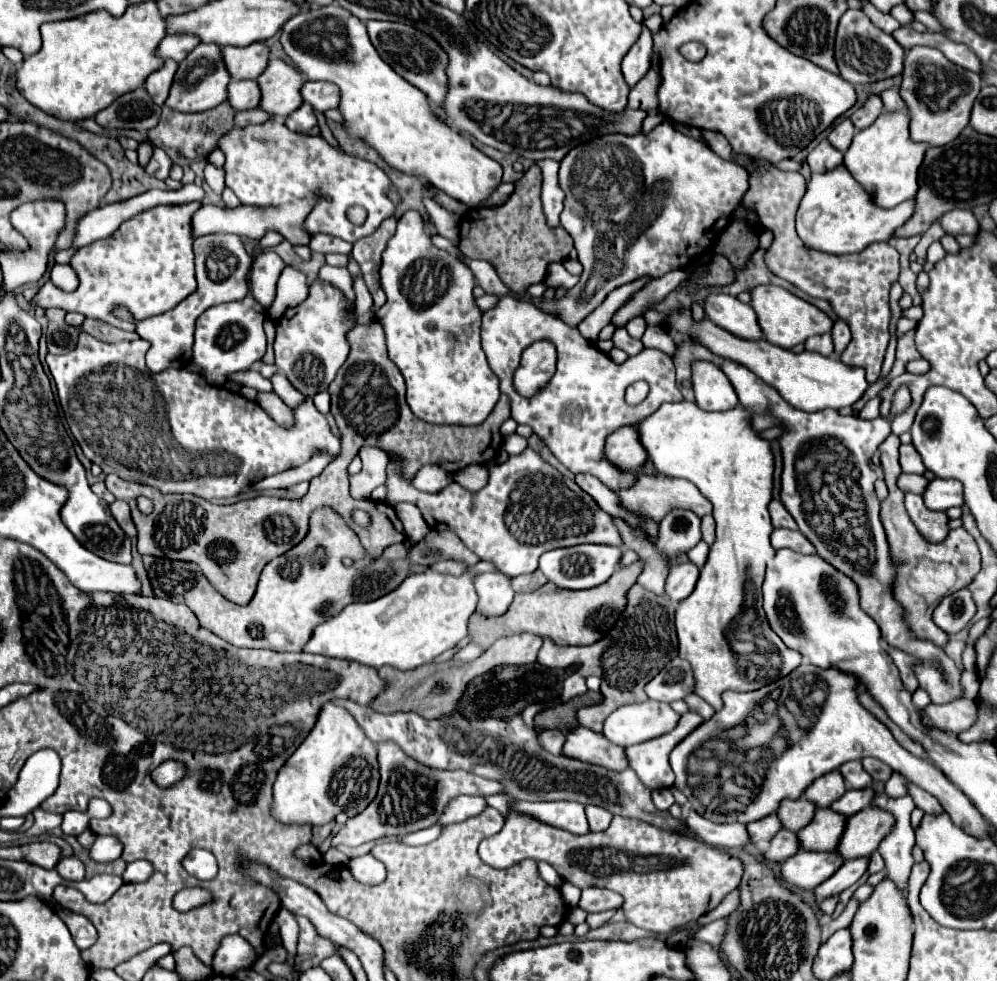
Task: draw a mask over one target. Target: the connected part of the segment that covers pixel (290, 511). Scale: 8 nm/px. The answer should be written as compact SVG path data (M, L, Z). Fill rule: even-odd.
M340 453L325 467L320 476L310 481L306 495L296 501L260 495L254 499L238 501L234 505L212 505L210 501L196 495L160 495L158 489L124 481L118 475L108 475L106 487L114 493L116 499L124 499L130 505L132 519L138 529L138 551L142 555L196 561L208 581L212 581L212 585L226 599L236 605L246 605L256 593L258 577L264 565L304 539L304 535L308 533L310 511L317 508L327 506L340 513L348 521L350 529L360 537L360 543L370 557L379 557L388 545L404 541L404 527L396 517L394 507L370 499L352 499L349 493L348 465L350 459ZM136 497L148 497L154 503L154 509L152 503L148 503L146 499L140 499L136 505ZM354 509L362 509L370 515L368 527L360 527L354 523Z

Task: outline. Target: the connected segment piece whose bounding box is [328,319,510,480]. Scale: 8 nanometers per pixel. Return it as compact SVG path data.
M374 319L368 325L356 325L352 333L348 333L348 341L352 347L350 355L328 387L328 393L332 395L332 415L340 433L342 427L360 425L358 445L374 445L378 449L384 449L388 455L400 455L404 475L408 480L412 480L416 471L428 463L438 463L452 473L472 463L482 463L484 451L490 447L492 437L498 437L498 447L494 447L494 451L500 449L500 425L510 417L510 399L506 395L500 397L496 409L480 425L422 425L422 421L416 419L406 403L406 387L402 375L388 359L382 323Z

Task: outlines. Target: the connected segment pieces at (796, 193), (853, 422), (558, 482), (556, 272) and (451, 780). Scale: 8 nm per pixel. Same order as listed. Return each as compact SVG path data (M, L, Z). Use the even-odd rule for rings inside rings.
M734 153L732 161L744 167L750 175L750 189L744 193L740 205L754 211L760 229L772 231L772 245L768 247L764 261L766 267L796 285L810 297L826 299L834 313L848 323L852 331L852 341L842 353L846 365L866 369L868 383L874 383L880 375L886 347L890 343L890 287L898 279L898 251L890 243L872 243L864 251L854 255L830 255L816 249L808 249L794 229L794 217L798 205L806 193L806 179L802 173L790 173L774 167L774 163L746 153Z
M724 359L720 369L726 373L736 389L740 405L754 413L774 413L782 419L786 429L780 437L780 447L784 455L782 471L782 493L780 499L788 513L796 519L798 529L816 545L816 553L828 563L836 565L844 575L852 577L860 589L862 609L880 625L886 645L896 645L906 653L920 659L914 673L920 687L930 695L932 703L942 705L960 697L960 669L952 659L936 649L930 641L916 641L904 625L904 611L896 605L890 585L894 577L894 563L890 559L890 549L884 537L884 527L880 523L880 501L874 493L876 471L870 467L870 457L878 445L890 435L890 425L884 417L874 421L864 421L860 417L842 417L834 409L824 409L816 413L806 413L792 407L782 395L756 377L744 365Z
M532 447L524 453L508 457L506 463L490 467L490 481L480 491L466 491L458 483L450 483L440 493L424 493L401 477L398 459L390 459L386 469L386 488L402 489L432 529L446 527L454 531L462 543L482 561L492 563L500 573L516 577L538 569L538 557L550 549L572 547L580 543L602 543L622 547L622 537L608 513L582 491L574 479L564 477L548 465Z
M552 263L552 265L548 267L548 279L546 279L548 287L566 287L566 289L570 289L570 287L574 287L574 285L578 283L578 279L580 279L580 277L570 275L570 273L564 269L562 263Z
M380 741L378 743L378 763L380 763L380 789L376 799L356 817L348 819L344 829L332 837L334 845L362 845L366 841L376 841L384 837L398 837L406 833L414 833L426 827L432 827L438 817L444 813L446 805L458 795L500 795L504 785L498 781L490 781L470 771L440 771L418 763L408 757L396 743Z

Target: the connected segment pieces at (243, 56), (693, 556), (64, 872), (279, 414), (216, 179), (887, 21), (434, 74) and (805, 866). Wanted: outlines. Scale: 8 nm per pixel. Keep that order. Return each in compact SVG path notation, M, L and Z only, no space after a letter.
M264 43L248 47L224 47L224 63L234 79L257 79L270 59L270 49Z
M700 541L700 543L690 549L690 551L686 551L686 555L688 555L688 559L690 559L696 567L702 567L702 565L706 563L706 559L708 559L708 551L710 551L710 547L708 547L704 541Z
M76 855L62 857L58 861L58 865L56 865L56 871L68 881L80 881L84 877L84 865L82 865L82 861Z
M272 391L272 393L258 393L256 395L256 401L258 405L282 427L290 429L294 425L294 413L292 409Z
M206 163L206 183L212 187L214 193L222 193L224 189L224 167L214 167L212 163Z
M866 3L864 13L866 13L866 15L870 17L870 21L872 21L876 27L880 27L884 33L892 33L892 31L896 31L896 29L900 27L900 23L898 23L890 13L880 13L880 11L876 11L870 3Z
M368 21L368 35L380 57L408 83L418 87L428 99L432 107L440 107L446 93L446 65L448 57L444 57L444 51L436 41L432 41L428 35L420 33L418 29L412 29L402 23L388 23L388 21Z
M800 849L782 865L782 875L786 883L802 887L802 889L816 889L828 877L832 877L844 859L836 851L806 851Z

